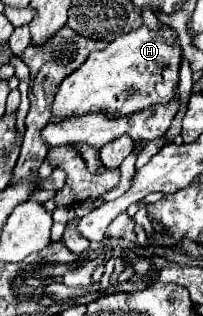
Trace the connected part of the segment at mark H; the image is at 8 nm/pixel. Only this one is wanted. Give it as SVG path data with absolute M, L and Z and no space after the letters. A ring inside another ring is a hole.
M141 25L137 31L111 41L103 51L93 51L77 71L65 77L53 101L53 113L63 119L71 113L101 113L101 109L129 115L155 103L165 105L177 93L181 59L177 35L171 27L163 25L159 29L149 29Z

